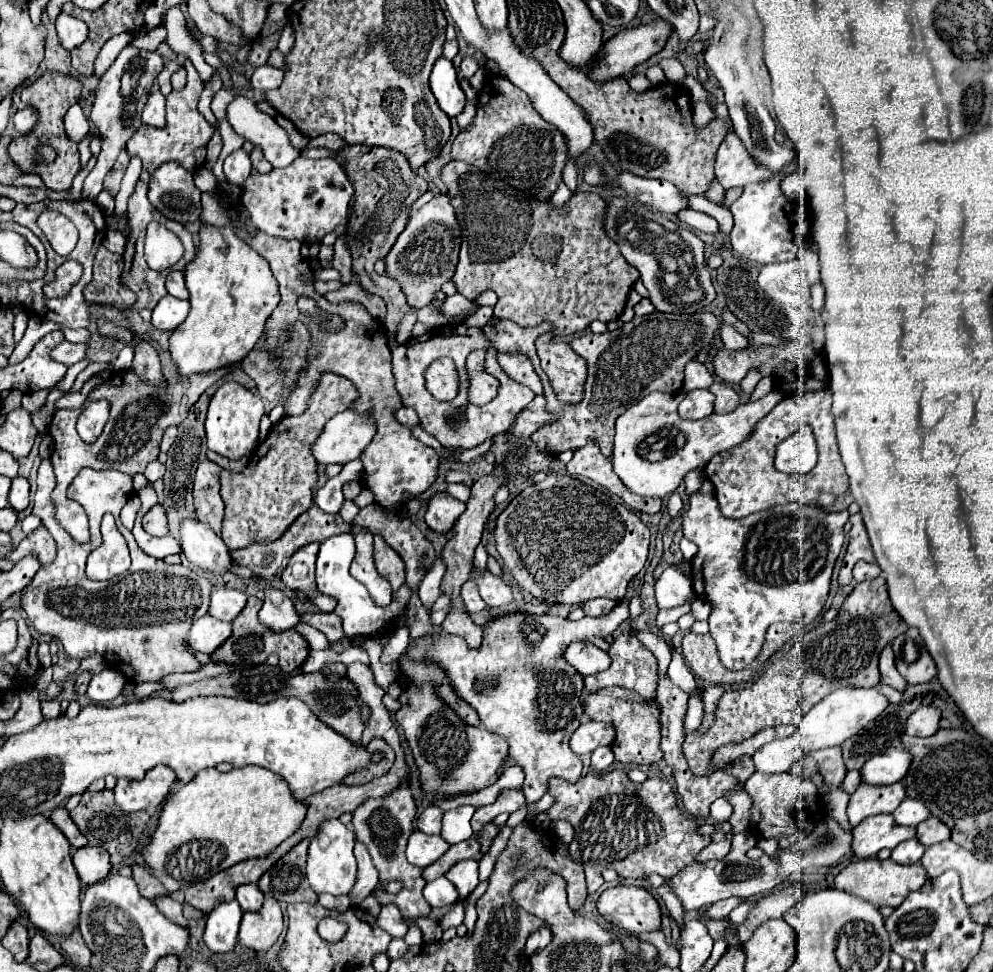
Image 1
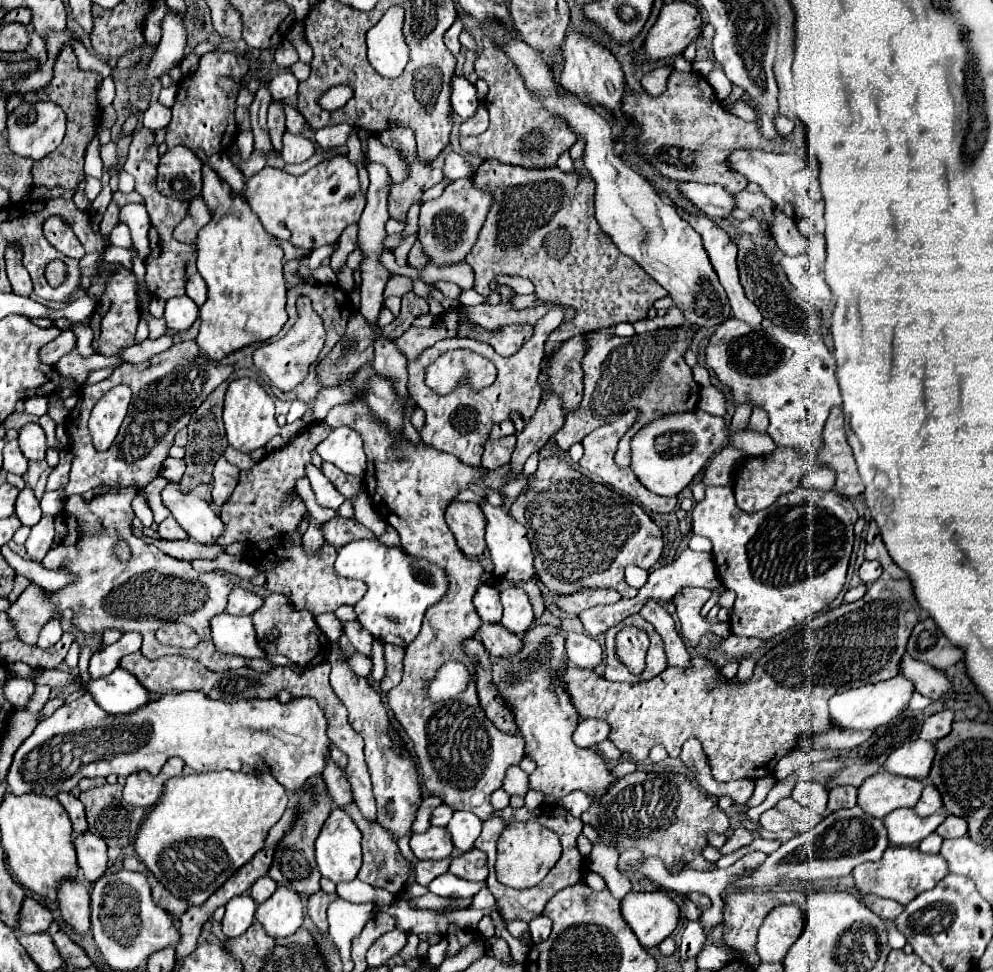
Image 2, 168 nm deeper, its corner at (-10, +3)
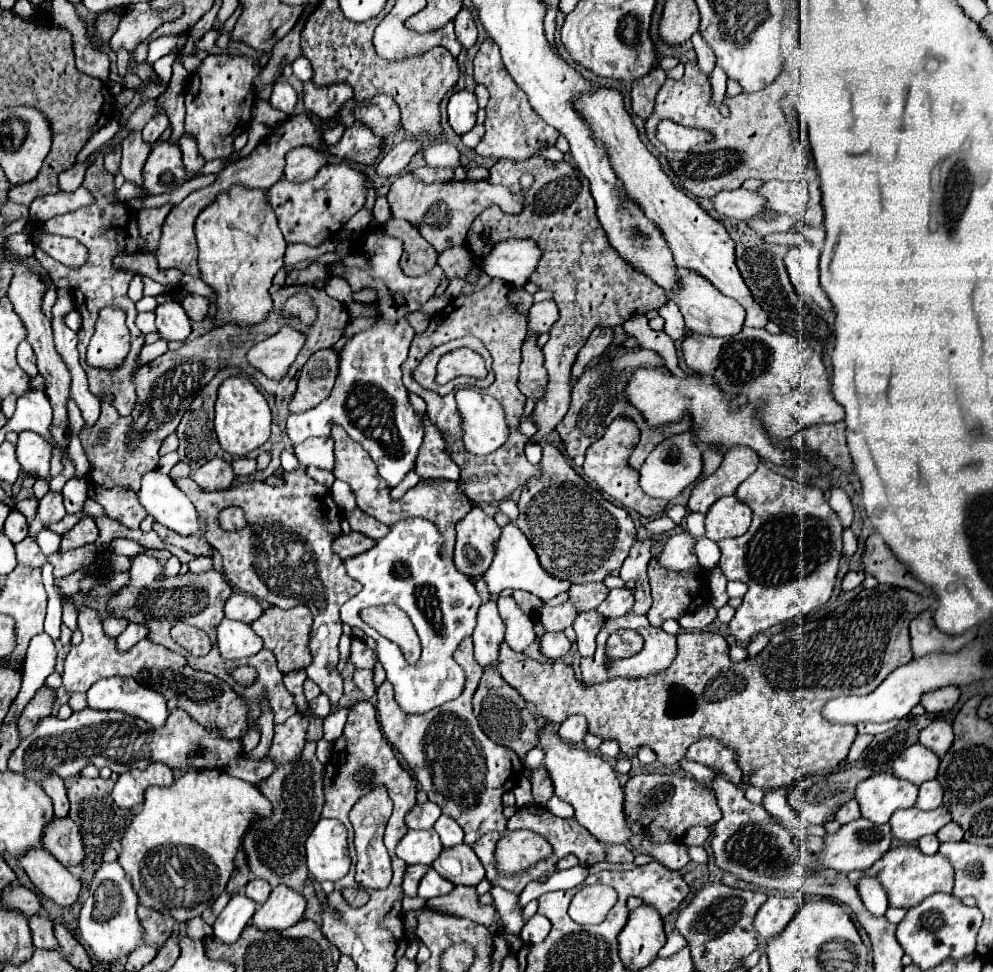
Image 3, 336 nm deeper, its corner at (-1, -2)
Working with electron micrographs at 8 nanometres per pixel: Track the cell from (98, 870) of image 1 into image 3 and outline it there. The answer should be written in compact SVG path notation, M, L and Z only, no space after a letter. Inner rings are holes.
M55 818L43 834L43 848L49 850L61 864L83 864L85 860L85 846L83 836L75 822L67 818Z

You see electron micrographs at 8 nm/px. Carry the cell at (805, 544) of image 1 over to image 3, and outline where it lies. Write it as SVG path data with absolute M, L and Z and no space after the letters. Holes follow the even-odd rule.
M759 464L759 468L737 488L735 496L751 506L753 522L743 536L723 538L717 542L717 546L721 548L719 568L723 570L727 580L739 580L749 586L741 606L735 610L735 616L729 622L729 628L737 642L751 642L757 634L763 634L771 626L781 624L789 618L804 617L813 608L823 606L831 598L839 560L843 556L843 524L837 512L827 504L821 488L813 484L805 486L797 480L781 476L769 470L765 464Z

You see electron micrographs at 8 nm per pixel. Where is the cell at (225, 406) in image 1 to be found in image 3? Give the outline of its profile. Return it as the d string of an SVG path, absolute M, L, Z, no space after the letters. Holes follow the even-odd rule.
M227 378L219 386L219 396L215 402L215 432L219 444L225 452L233 456L247 456L267 442L271 430L271 410L265 396L247 378Z

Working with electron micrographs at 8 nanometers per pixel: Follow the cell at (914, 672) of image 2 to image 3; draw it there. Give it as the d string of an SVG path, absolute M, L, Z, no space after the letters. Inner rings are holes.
M943 686L925 692L921 696L921 706L925 706L927 712L943 712L943 710L951 710L957 700L959 700L959 688Z

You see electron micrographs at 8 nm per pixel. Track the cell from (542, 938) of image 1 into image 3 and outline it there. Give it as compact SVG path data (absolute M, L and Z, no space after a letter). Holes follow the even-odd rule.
M535 914L529 922L525 922L525 926L521 930L521 938L525 944L539 944L547 938L549 930L551 930L551 922L545 916Z

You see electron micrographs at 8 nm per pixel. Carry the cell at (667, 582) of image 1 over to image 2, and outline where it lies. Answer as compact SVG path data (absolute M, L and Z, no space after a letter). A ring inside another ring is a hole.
M686 587L686 589L680 589L674 597L676 615L682 623L682 637L686 639L688 647L696 647L704 633L712 632L721 637L730 635L729 623L712 624L706 617L700 615L700 609L704 607L710 595L712 591L708 589Z

